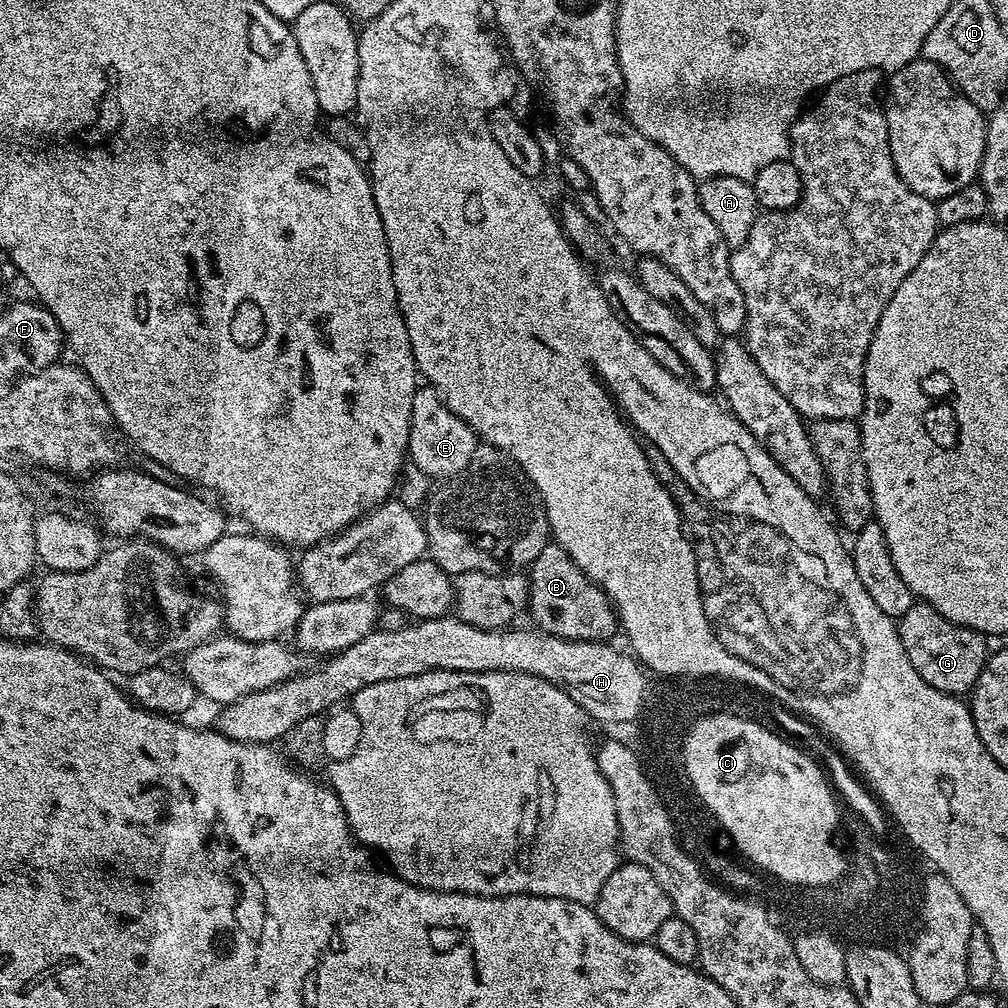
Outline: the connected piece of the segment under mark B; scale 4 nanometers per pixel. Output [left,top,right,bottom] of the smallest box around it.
[527,542,618,642]

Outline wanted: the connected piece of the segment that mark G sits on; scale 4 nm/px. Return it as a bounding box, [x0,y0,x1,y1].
[898,602,990,696]

